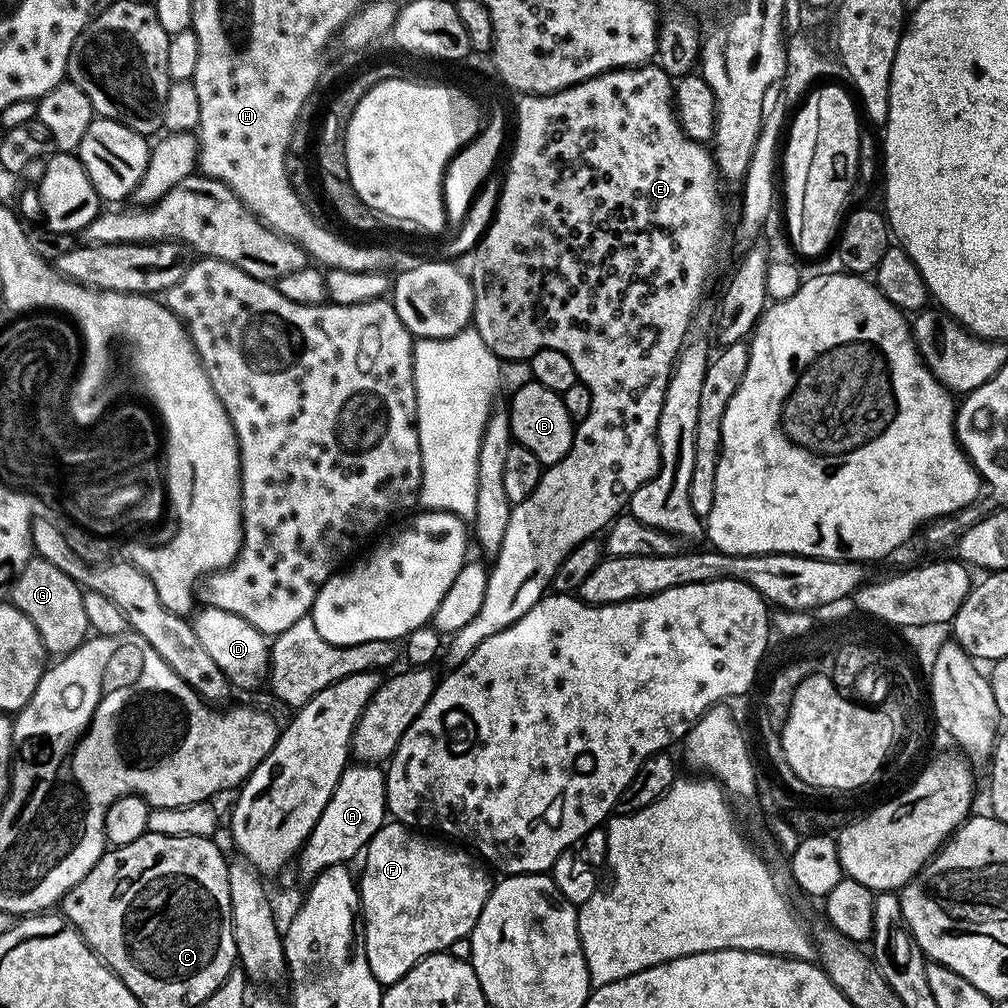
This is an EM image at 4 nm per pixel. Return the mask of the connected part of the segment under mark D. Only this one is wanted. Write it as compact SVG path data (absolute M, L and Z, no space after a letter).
M201 607L199 611L200 616L193 615L190 623L194 634L198 634L198 642L202 642L206 654L214 658L214 666L218 666L222 674L226 674L229 685L235 689L236 687L244 690L259 689L270 672L269 637L259 632L254 626L250 626L246 618L230 610Z

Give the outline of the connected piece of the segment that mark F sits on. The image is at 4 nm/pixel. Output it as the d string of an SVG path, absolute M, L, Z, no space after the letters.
M385 822L362 853L364 869L360 876L358 872L362 943L366 962L370 962L370 970L382 986L398 982L419 960L451 949L451 944L458 943L463 936L465 939L478 922L482 906L486 906L494 887L494 880L488 877L489 869L483 863L475 864L467 856L467 851L439 839L427 840L424 836L427 835L409 828L407 824Z

